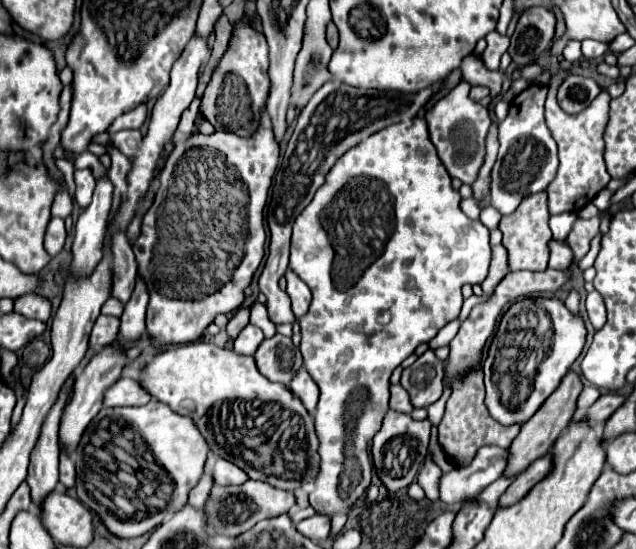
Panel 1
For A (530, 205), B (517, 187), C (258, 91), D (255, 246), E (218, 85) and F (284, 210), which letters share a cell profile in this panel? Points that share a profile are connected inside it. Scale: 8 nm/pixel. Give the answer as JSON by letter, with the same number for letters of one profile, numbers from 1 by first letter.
{"A":1,"B":2,"C":3,"D":4,"E":3,"F":5}

